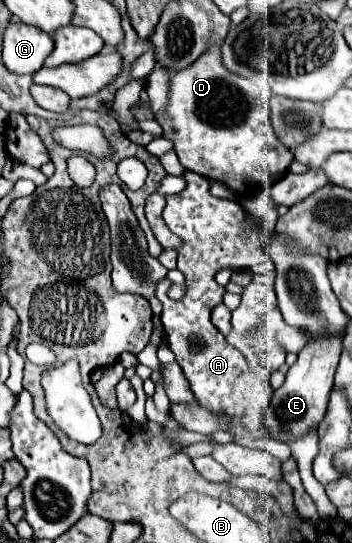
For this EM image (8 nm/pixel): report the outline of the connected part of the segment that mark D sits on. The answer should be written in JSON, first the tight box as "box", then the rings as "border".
{"box":[156,45,292,193],"border":[[[210,45],[192,65],[170,77],[166,107],[156,115],[164,137],[174,143],[180,163],[194,173],[224,181],[238,193],[272,187],[288,173],[292,151],[274,135],[270,123],[270,89],[264,101],[250,95],[252,83],[222,65],[222,45]]]}

